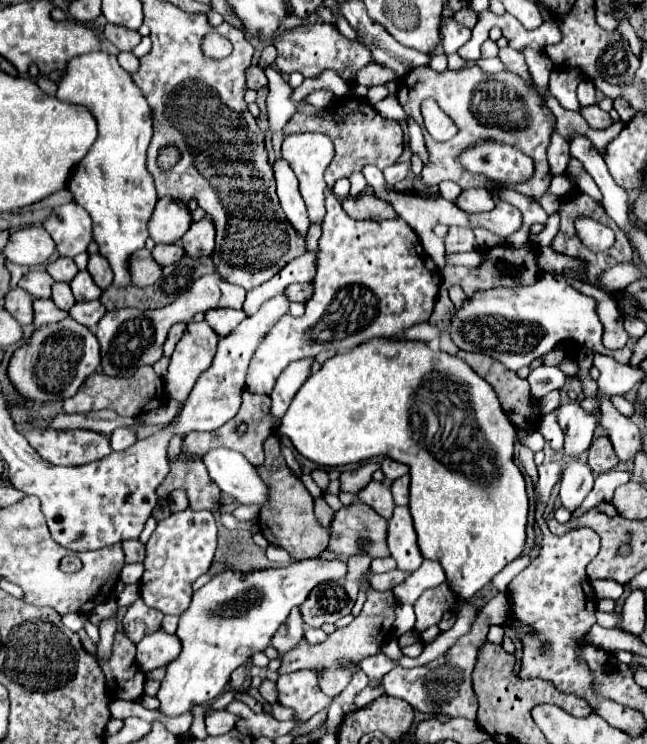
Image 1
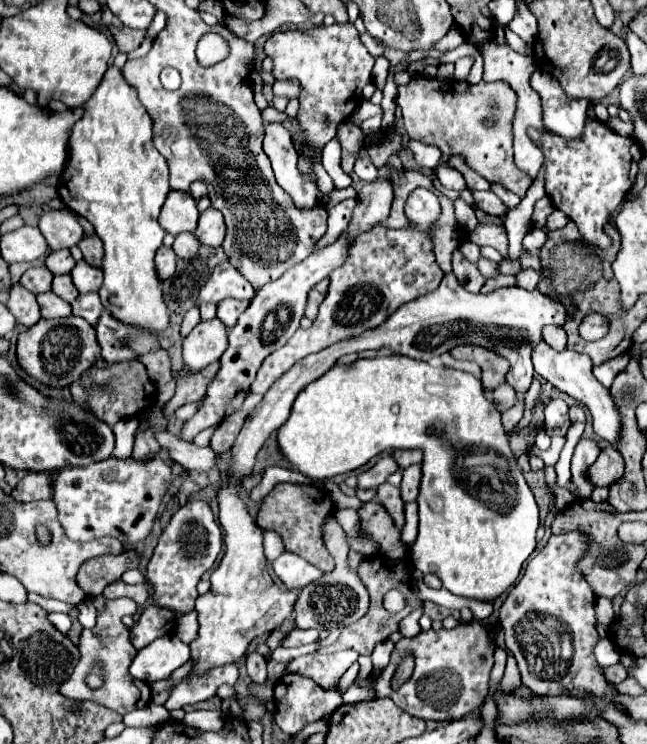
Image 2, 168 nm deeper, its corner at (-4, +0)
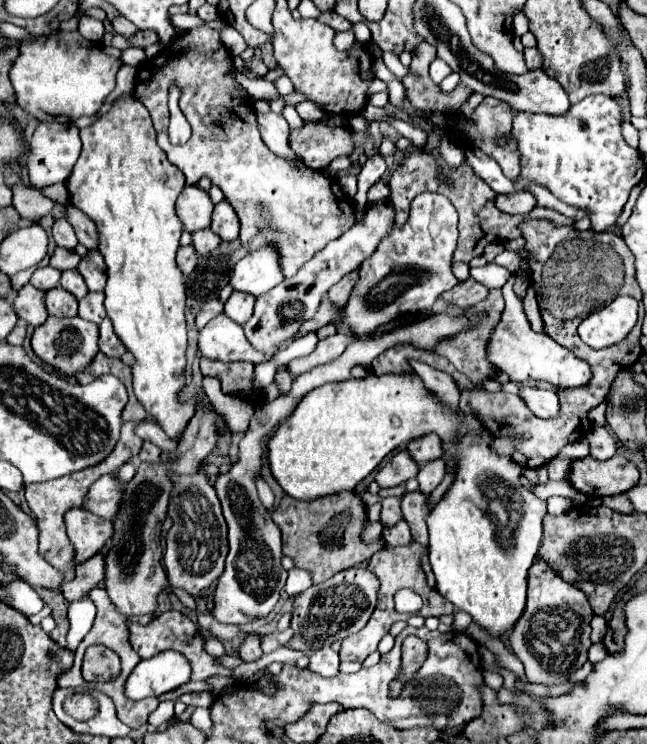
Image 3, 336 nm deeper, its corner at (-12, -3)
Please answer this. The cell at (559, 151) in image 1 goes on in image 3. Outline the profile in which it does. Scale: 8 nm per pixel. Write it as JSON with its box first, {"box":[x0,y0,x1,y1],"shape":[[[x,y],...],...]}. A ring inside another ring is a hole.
{"box":[488,272,592,388],"shape":[[[512,272],[508,284],[504,284],[502,294],[506,300],[502,320],[496,326],[496,332],[490,338],[488,344],[488,360],[502,372],[510,376],[512,382],[528,382],[528,380],[544,380],[554,384],[556,388],[584,388],[590,384],[592,370],[590,366],[576,358],[572,352],[568,352],[564,346],[556,344],[548,334],[536,334],[532,332],[528,318],[522,310],[522,302],[516,298],[512,286],[514,286],[516,274]]]}

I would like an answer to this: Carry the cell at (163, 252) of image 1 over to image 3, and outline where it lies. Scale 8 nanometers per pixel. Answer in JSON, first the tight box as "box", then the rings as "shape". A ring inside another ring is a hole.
{"box":[192,230,220,256],"shape":[[[198,230],[192,234],[192,246],[200,256],[208,256],[216,246],[220,244],[220,238],[212,230]]]}

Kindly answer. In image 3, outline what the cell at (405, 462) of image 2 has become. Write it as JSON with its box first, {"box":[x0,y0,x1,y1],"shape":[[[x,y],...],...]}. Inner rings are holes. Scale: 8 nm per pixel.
{"box":[408,434,442,464],"shape":[[[428,434],[428,436],[422,436],[422,438],[416,438],[408,444],[408,454],[418,462],[418,464],[424,464],[424,462],[430,462],[430,460],[436,460],[436,458],[442,458],[442,444],[440,444],[440,438],[436,434]]]}

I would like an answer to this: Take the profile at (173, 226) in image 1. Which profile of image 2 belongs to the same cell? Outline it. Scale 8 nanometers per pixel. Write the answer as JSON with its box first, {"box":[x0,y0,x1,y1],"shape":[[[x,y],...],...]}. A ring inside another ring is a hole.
{"box":[158,191,198,235],"shape":[[[170,191],[158,221],[172,235],[194,231],[198,225],[198,209],[190,191]]]}

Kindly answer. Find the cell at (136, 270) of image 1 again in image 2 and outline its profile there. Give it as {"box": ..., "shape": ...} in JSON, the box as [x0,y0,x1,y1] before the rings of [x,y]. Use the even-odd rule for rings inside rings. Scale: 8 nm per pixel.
{"box":[156,247,176,279],"shape":[[[160,247],[158,253],[156,253],[156,269],[158,269],[158,275],[160,279],[168,279],[174,275],[174,269],[176,269],[176,253],[172,247]]]}

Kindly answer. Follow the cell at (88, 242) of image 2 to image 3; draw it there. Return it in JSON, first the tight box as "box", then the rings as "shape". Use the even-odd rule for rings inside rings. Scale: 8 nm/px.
{"box":[66,204,98,250],"shape":[[[66,204],[66,208],[68,208],[66,218],[76,232],[78,242],[84,244],[88,250],[96,250],[98,248],[98,230],[96,230],[94,222],[84,212],[76,210],[72,204]]]}

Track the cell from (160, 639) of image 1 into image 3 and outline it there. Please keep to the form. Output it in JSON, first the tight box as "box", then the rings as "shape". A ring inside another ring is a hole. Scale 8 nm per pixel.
{"box":[126,652,192,700],"shape":[[[160,652],[148,660],[142,660],[126,680],[126,696],[142,700],[148,696],[160,696],[190,680],[192,668],[186,656],[180,652]]]}

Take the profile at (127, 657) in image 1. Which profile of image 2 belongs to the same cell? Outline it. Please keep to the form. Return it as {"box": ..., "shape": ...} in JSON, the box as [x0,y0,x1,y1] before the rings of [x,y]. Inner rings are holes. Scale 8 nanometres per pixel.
{"box":[60,599,150,715],"shape":[[[108,599],[106,601],[106,613],[112,621],[104,621],[104,609],[98,613],[96,617],[96,625],[92,629],[82,629],[80,633],[80,661],[78,665],[74,667],[72,675],[68,677],[68,681],[64,681],[64,685],[60,685],[60,693],[64,697],[70,697],[70,699],[86,699],[86,701],[94,701],[94,703],[100,703],[104,705],[106,709],[112,709],[120,715],[126,715],[134,709],[142,709],[144,705],[148,705],[150,701],[150,691],[144,683],[138,683],[138,681],[132,681],[130,673],[128,673],[128,667],[136,655],[136,649],[132,647],[132,643],[128,641],[128,635],[130,631],[122,625],[122,617],[124,615],[134,615],[136,613],[136,605],[132,599]],[[94,665],[100,665],[102,673],[104,673],[104,685],[100,689],[90,689],[84,679],[88,675],[88,671],[94,667]]]}

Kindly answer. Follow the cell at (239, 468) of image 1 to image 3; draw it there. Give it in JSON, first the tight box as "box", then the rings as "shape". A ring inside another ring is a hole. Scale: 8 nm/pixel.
{"box":[136,422,178,452],"shape":[[[144,422],[144,424],[140,424],[140,426],[136,428],[136,434],[138,434],[142,440],[154,442],[154,444],[156,444],[158,448],[162,448],[164,452],[172,452],[172,450],[178,448],[178,440],[172,440],[158,424],[148,424],[148,422]]]}

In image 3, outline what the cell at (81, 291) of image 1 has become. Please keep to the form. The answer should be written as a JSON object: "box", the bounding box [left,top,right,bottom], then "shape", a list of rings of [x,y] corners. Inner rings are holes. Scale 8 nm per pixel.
{"box":[78,250,108,292],"shape":[[[96,250],[96,252],[88,252],[78,270],[82,272],[84,280],[86,280],[86,286],[90,292],[100,292],[104,290],[106,286],[106,280],[108,280],[108,274],[106,274],[106,264],[104,264],[104,258],[102,254]]]}

